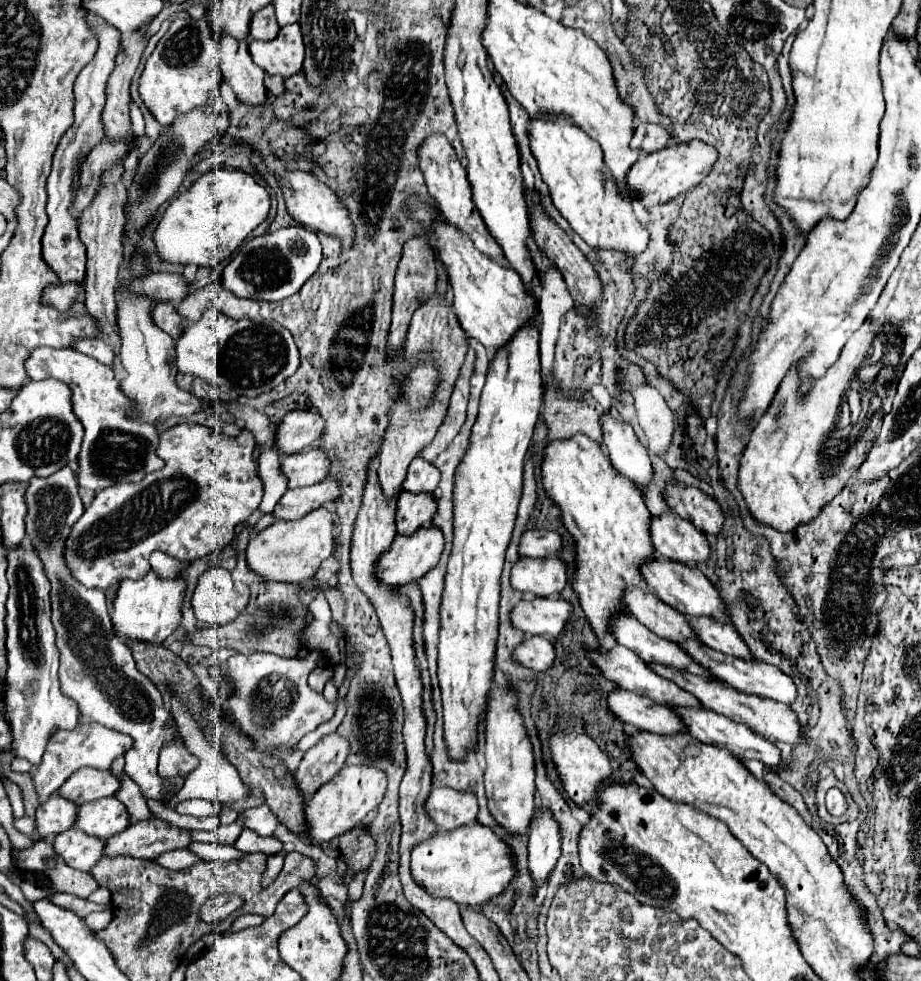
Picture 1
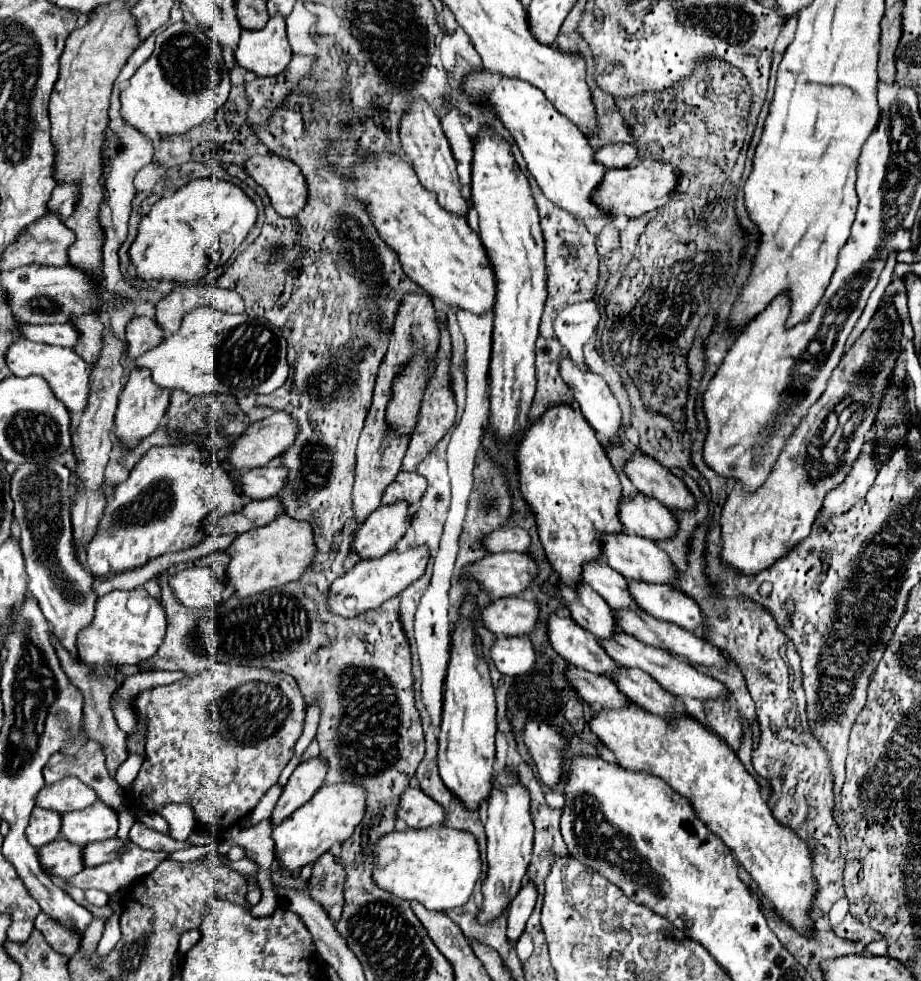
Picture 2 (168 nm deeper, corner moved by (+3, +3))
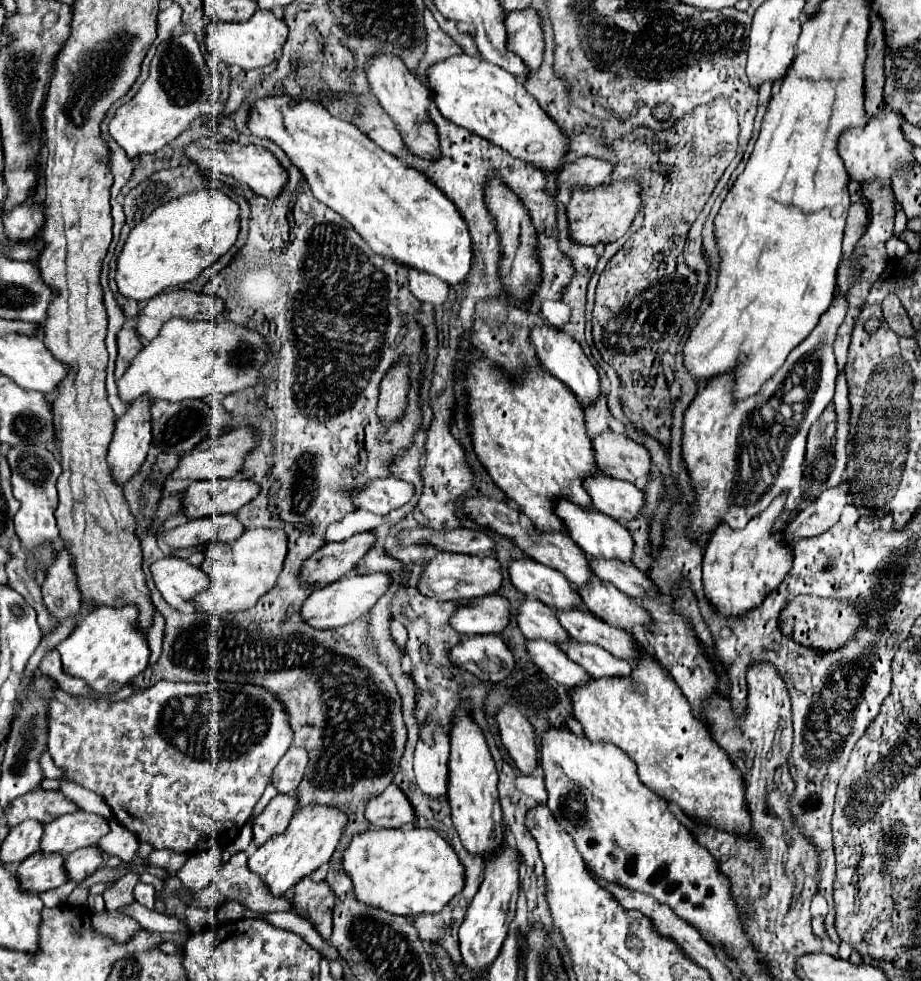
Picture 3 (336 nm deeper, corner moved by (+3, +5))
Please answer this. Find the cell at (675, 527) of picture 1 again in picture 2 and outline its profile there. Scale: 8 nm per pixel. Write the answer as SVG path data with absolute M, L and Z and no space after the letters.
M635 494L633 498L621 498L619 502L619 520L625 532L635 532L647 540L665 540L677 532L677 522L669 508L661 502L645 496Z

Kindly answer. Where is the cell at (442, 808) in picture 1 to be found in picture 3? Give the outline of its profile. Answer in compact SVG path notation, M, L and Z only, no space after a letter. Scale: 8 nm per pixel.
M397 784L387 786L387 790L381 796L373 798L367 804L365 814L369 822L379 828L401 828L401 826L411 828L417 822L413 804Z

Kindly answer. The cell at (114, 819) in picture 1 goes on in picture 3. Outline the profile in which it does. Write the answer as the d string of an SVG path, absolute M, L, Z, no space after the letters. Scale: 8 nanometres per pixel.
M75 810L45 824L41 852L61 852L63 856L67 856L83 846L99 842L99 838L109 832L111 828L103 816L85 810Z

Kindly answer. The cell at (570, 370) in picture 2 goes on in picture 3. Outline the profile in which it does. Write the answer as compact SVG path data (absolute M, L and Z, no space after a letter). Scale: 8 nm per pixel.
M535 328L531 332L531 342L535 342L535 350L539 354L541 366L545 366L545 370L549 370L553 376L557 376L569 390L575 392L575 396L579 398L579 402L589 408L597 402L599 394L601 394L601 380L599 380L599 372L597 368L589 362L589 358L583 354L583 348L565 332L561 330L553 330L553 328Z

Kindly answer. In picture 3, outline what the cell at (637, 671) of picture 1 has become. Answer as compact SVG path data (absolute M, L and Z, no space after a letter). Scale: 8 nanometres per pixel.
M529 598L519 608L517 622L519 622L521 632L529 640L547 640L557 646L563 642L571 642L571 636L559 624L555 610L551 610L549 606L545 606L543 602L539 602L535 598Z

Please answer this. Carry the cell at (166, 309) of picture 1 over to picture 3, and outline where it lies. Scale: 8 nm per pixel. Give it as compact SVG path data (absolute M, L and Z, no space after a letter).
M121 328L117 334L117 344L119 344L119 354L117 354L117 368L115 368L115 378L119 380L123 372L129 368L131 360L137 356L137 352L143 348L141 338L135 328Z

